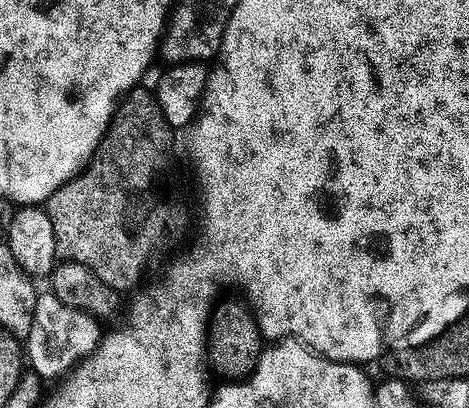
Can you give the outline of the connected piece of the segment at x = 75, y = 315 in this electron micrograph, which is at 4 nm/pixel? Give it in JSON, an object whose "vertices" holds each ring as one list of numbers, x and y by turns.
{"vertices":[[47,290,36,295,33,310,33,326,25,338,25,360,30,371,44,381,55,380,67,375,79,361,93,351,101,339,100,321,82,308,69,306]]}

